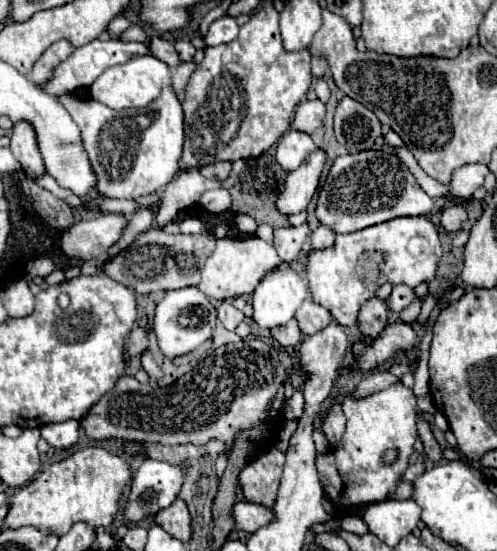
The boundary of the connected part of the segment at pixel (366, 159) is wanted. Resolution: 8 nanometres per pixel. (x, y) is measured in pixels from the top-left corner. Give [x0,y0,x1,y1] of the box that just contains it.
[315,150,433,234]

